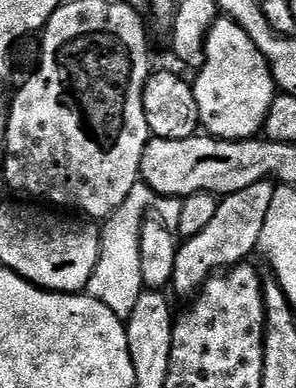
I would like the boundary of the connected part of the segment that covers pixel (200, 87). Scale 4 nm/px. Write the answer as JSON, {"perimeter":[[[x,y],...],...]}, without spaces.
{"perimeter":[[[219,16],[207,31],[198,78],[193,78],[194,98],[203,130],[225,141],[248,141],[263,132],[276,96],[270,65],[256,43],[231,17]]]}

